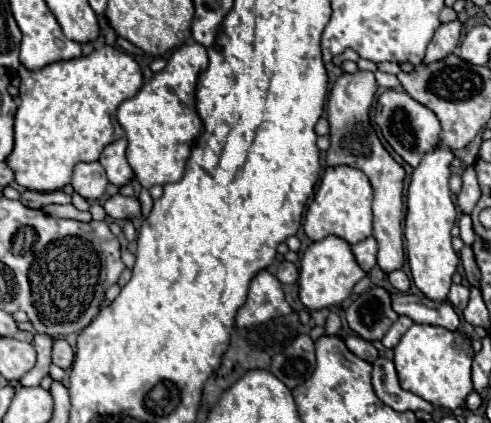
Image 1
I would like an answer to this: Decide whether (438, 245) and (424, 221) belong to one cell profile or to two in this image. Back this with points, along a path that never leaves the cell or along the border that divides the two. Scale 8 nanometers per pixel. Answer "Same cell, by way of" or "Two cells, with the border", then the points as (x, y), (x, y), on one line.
Same cell, by way of (435, 231)

